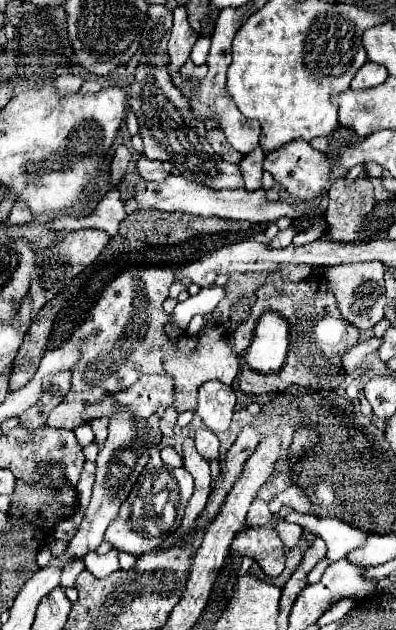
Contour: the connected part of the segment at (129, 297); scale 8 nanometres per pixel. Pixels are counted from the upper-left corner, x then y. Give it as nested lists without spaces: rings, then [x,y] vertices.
[[[158,266],[130,268],[110,280],[110,284],[102,290],[100,298],[94,302],[88,318],[70,336],[70,340],[80,350],[80,360],[74,364],[74,370],[72,370],[72,388],[68,392],[64,404],[60,404],[52,410],[52,414],[48,418],[48,426],[76,428],[78,424],[82,424],[80,414],[88,404],[96,404],[104,396],[110,396],[118,390],[128,388],[132,382],[136,382],[134,378],[138,378],[142,372],[170,374],[174,378],[174,404],[172,406],[176,412],[184,412],[184,410],[194,412],[196,410],[196,390],[204,382],[220,380],[227,385],[233,383],[238,370],[240,370],[240,358],[230,348],[224,326],[216,324],[204,332],[190,336],[190,334],[180,334],[184,330],[178,330],[178,326],[174,326],[174,322],[170,322],[170,314],[164,312],[162,302],[168,298],[168,288],[172,286],[172,282],[174,282],[174,272],[170,268],[158,268]]]

